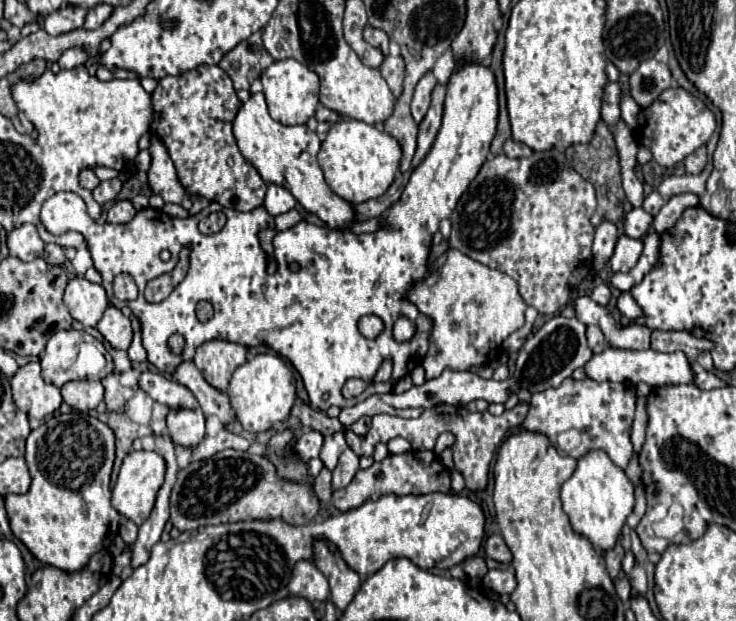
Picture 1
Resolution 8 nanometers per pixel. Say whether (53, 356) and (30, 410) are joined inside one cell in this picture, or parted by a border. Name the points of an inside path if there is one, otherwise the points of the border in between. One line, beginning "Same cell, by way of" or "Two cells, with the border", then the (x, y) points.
Two cells, with the border (38, 358), (39, 362), (41, 362), (41, 374), (44, 378), (44, 381), (46, 383), (49, 383), (50, 385), (55, 385), (56, 387), (61, 388)

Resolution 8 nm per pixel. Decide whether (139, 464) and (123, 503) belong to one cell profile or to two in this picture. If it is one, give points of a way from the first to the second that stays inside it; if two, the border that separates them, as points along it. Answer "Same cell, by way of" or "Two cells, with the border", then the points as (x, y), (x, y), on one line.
Same cell, by way of (126, 478), (119, 497)

